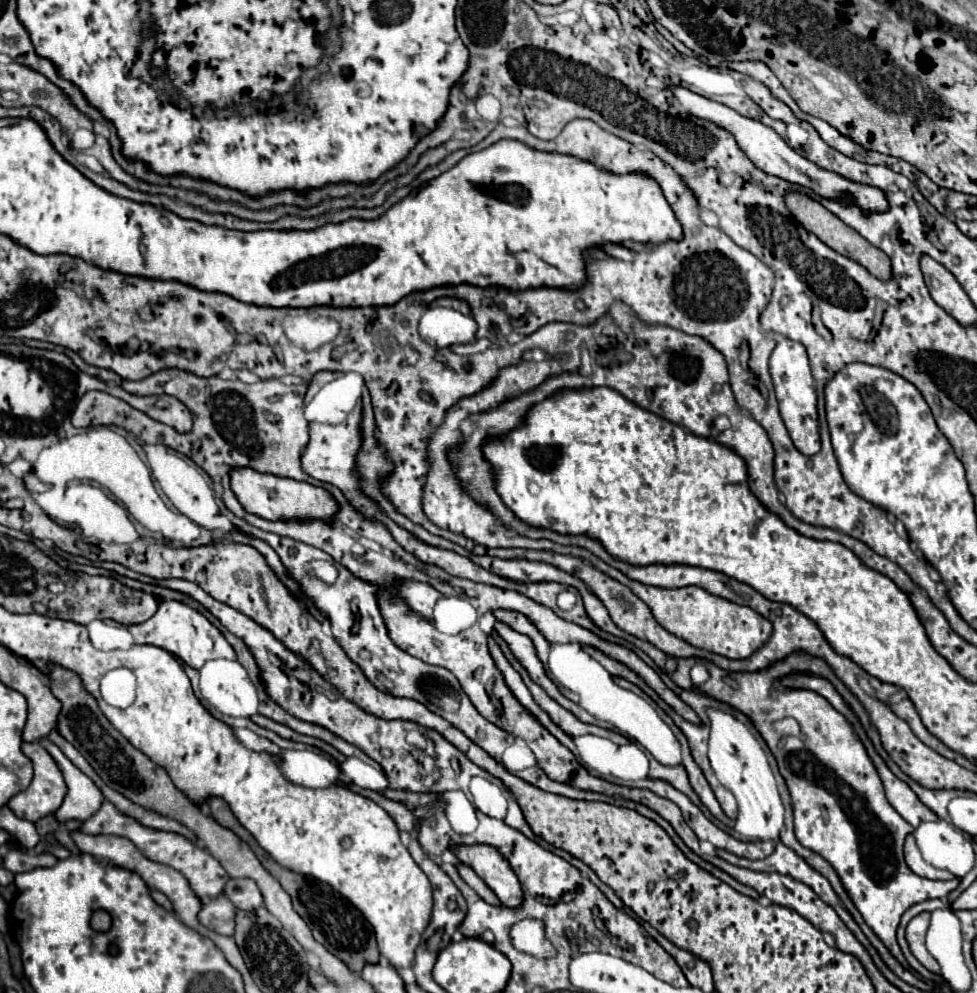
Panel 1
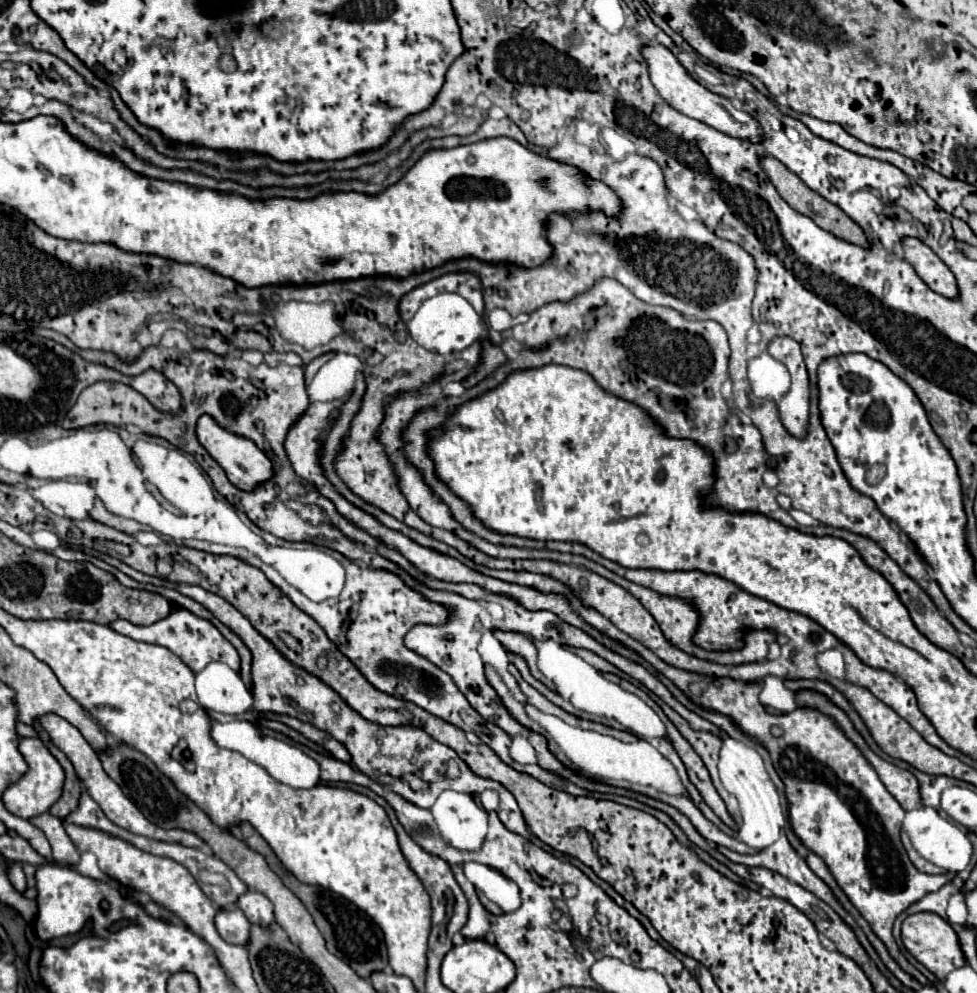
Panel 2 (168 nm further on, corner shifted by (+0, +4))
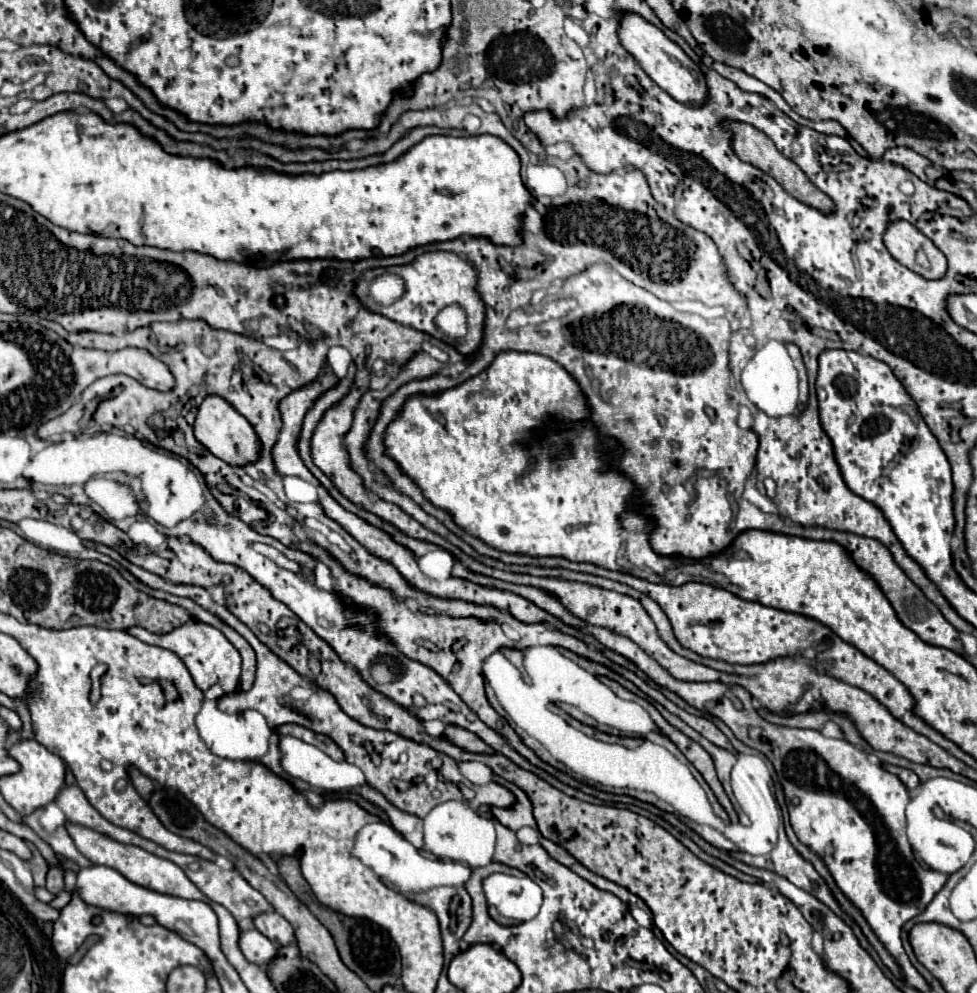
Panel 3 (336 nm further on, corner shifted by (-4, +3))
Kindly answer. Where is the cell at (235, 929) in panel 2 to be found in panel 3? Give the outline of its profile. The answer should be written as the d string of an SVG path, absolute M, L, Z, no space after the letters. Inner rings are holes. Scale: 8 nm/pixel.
M258 930L240 932L240 948L242 948L242 954L246 956L246 960L260 966L262 970L268 970L270 960L274 960L274 956L278 956L278 948Z

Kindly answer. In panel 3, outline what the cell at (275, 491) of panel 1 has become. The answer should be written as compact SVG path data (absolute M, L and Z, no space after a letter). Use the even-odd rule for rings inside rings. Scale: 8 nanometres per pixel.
M210 394L202 400L202 404L198 408L196 424L194 424L194 434L196 434L196 440L200 444L204 444L214 456L218 456L220 460L224 460L232 466L244 466L248 462L258 460L260 440L258 440L254 428L230 402L226 402L224 398L220 398L216 394Z

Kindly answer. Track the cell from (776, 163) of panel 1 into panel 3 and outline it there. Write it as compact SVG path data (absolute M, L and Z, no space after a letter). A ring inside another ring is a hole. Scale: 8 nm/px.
M620 12L618 14L618 38L622 46L636 58L636 62L642 66L642 70L672 98L686 104L702 104L706 100L706 80L698 64L694 64L684 50L668 40L660 28L644 20L642 16L634 12Z

